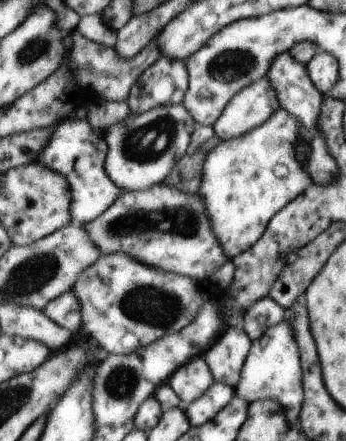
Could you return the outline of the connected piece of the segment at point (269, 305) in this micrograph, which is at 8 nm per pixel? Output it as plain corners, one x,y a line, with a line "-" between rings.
267,296
247,308
247,312
244,313
244,318
242,319
242,329
253,342
270,326
283,322
286,317
286,311

